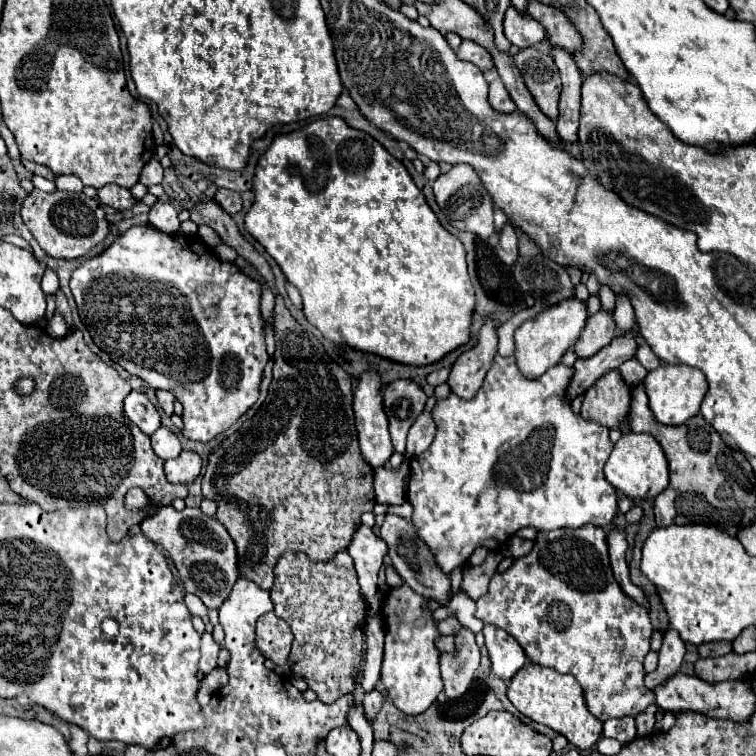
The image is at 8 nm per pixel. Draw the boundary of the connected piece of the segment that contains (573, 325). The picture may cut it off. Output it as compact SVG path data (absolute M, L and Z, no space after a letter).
M567 299L559 305L553 305L541 313L537 313L533 319L527 319L517 331L515 331L515 361L519 371L527 379L541 377L549 367L557 365L563 357L563 353L575 345L579 339L583 327L587 321L587 305L579 299Z

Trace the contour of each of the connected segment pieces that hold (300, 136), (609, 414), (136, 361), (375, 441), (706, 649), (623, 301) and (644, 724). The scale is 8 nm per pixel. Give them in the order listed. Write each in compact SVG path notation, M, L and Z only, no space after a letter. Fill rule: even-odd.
M341 117L319 119L319 121L305 125L299 131L281 135L271 143L267 153L259 159L253 189L255 189L255 203L245 217L245 227L267 249L267 253L279 263L287 281L299 289L299 293L303 297L305 319L313 327L317 327L325 339L329 339L335 345L347 345L361 353L375 353L379 357L385 357L385 359L391 359L397 363L405 363L405 365L415 365L415 367L437 363L447 353L465 345L471 339L475 289L469 283L471 279L467 273L465 247L455 235L451 235L447 229L441 227L437 215L427 205L425 195L417 189L417 185L413 183L413 179L407 173L407 169L403 167L403 163L397 161L391 153L387 153L387 149L379 141L375 141L371 135L351 129Z
M615 369L605 373L593 387L585 391L581 417L603 423L609 429L615 429L625 419L629 403L631 403L629 387L621 379L621 373Z
M149 223L131 227L123 235L119 235L103 253L87 259L85 263L81 263L73 271L73 275L71 275L71 291L73 291L73 297L77 301L77 309L79 309L81 321L85 323L87 331L91 333L95 345L101 351L105 351L129 375L137 375L137 377L145 379L145 383L155 387L155 389L159 389L159 373L165 373L169 377L169 387L167 389L183 405L183 421L185 421L183 435L185 437L189 437L193 441L211 441L213 437L217 437L219 433L229 429L257 401L263 369L265 369L265 365L269 361L267 349L265 349L265 321L261 317L261 283L251 279L251 277L247 277L235 263L219 259L207 247L207 243L203 243L203 239L197 233L193 233L193 235L171 233L169 235L169 233L163 233L163 231L155 229L155 227L151 227Z
M373 371L363 373L359 387L355 389L355 425L359 433L359 445L363 459L375 469L383 467L393 455L393 445L387 429L387 417L383 411L383 399L379 393L379 375Z
M713 641L713 643L703 643L697 647L699 657L723 657L731 653L731 643L729 641Z
M621 295L621 297L617 297L617 309L615 309L613 317L615 317L617 329L619 329L621 333L627 333L627 331L631 331L631 329L635 327L633 307L631 307L631 303L629 303L629 299L627 299L627 297L623 297L623 295Z
M651 705L641 715L635 717L635 721L637 721L637 737L647 737L647 735L653 733L655 713L657 713L657 705Z

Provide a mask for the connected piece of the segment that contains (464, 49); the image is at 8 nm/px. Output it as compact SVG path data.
M463 41L461 47L457 49L457 57L461 61L469 61L473 65L477 65L481 71L489 71L493 69L493 59L489 55L489 51L473 41Z

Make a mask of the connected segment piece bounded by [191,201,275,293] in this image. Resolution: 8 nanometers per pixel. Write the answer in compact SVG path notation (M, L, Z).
M207 201L207 203L197 203L191 207L191 221L195 225L209 225L211 229L217 231L217 235L223 239L225 245L231 245L243 259L247 259L263 277L267 287L275 293L275 283L273 283L273 273L269 269L269 263L265 261L265 257L261 257L255 247L239 233L235 221L231 219L229 213L223 211L223 207L219 207L219 203L215 201Z

